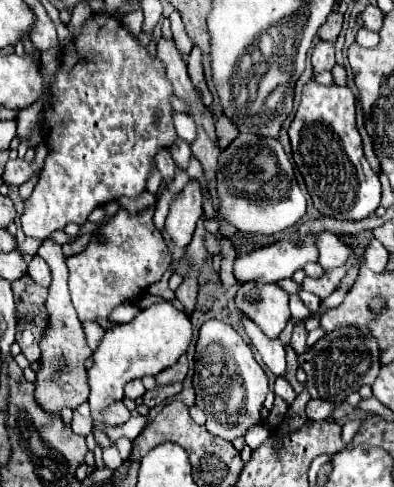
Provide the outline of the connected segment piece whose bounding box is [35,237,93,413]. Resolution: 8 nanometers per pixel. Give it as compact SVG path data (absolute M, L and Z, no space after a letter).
M51 237L41 241L41 247L37 251L39 257L47 261L51 267L51 287L49 287L49 297L47 297L47 309L49 309L49 329L41 339L41 369L37 373L35 381L35 397L39 405L47 411L61 411L61 407L71 407L77 409L83 401L89 397L89 385L87 385L87 369L85 369L85 359L93 353L85 341L85 333L81 329L81 321L77 319L77 313L71 305L69 299L69 289L67 289L67 277L69 269L65 265L65 255L61 251L61 245L57 245Z

